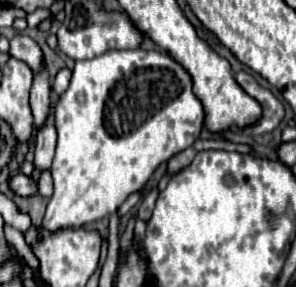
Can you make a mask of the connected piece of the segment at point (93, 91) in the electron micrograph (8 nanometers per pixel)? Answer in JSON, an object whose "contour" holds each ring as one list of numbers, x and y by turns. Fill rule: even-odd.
{"contour":[[113,49,107,51,99,57,87,59,87,61,77,61,75,69,73,69,73,77,71,83,67,87,67,91,61,95,57,107,55,107,55,125,57,125,57,151,53,157,53,165,51,165,51,173,53,173,53,181,55,181,55,193,47,205,45,217,41,221,41,227,49,229,49,231,57,231,61,227,81,227,93,221,99,221,103,217,109,217,131,193,141,191,143,185,149,181,149,177,153,175,153,171,169,161,173,155,177,155,179,151,191,147,195,143,195,139,199,139,201,131,203,131,203,121,205,121,205,109,203,103,199,101,199,97,195,97,193,93,193,85,191,85,191,75,183,69,183,65,179,65,169,53,159,53,159,51,145,51,145,49]]}

